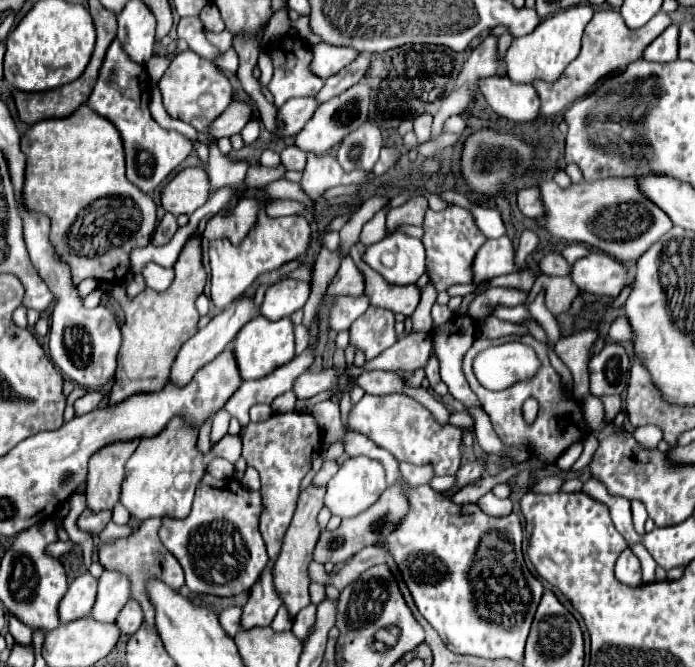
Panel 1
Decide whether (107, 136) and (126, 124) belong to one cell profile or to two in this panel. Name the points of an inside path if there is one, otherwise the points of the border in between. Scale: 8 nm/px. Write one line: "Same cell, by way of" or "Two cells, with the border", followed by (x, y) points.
Two cells, with the border (88, 102), (96, 113), (105, 116), (119, 131), (125, 149), (127, 180), (145, 194), (152, 195)

